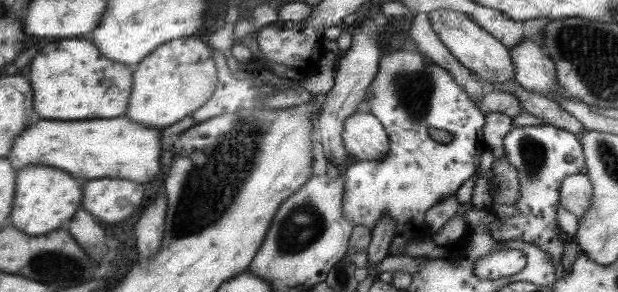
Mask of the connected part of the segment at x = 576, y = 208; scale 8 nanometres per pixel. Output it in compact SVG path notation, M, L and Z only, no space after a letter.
M578 173L564 178L560 184L560 192L562 208L578 219L588 213L594 197L593 184L589 176Z

